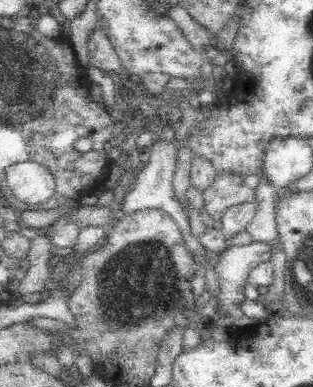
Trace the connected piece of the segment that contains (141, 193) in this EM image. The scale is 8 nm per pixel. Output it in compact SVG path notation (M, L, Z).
M161 139L154 144L154 147L151 147L151 158L147 163L144 163L143 169L135 169L139 178L135 182L132 182L132 186L128 188L128 192L122 196L120 210L117 211L117 214L126 216L126 214L132 214L137 210L147 208L160 209L167 212L178 225L178 229L180 229L182 235L184 235L186 247L195 254L198 260L197 266L199 267L204 259L210 258L210 255L208 255L208 250L202 246L198 238L190 233L189 218L179 205L180 192L172 184L176 168L176 158L179 153L179 150L177 150L177 142L178 140L176 139L172 141L164 141Z

